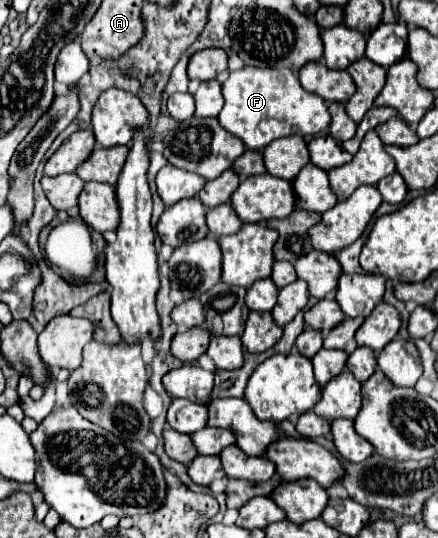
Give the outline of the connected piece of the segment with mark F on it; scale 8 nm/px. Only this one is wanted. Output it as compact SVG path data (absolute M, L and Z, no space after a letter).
M245 66L231 72L223 82L223 96L225 106L217 118L221 126L241 138L249 150L263 150L269 142L283 136L313 136L331 122L325 102L305 92L299 86L297 74L291 70Z

